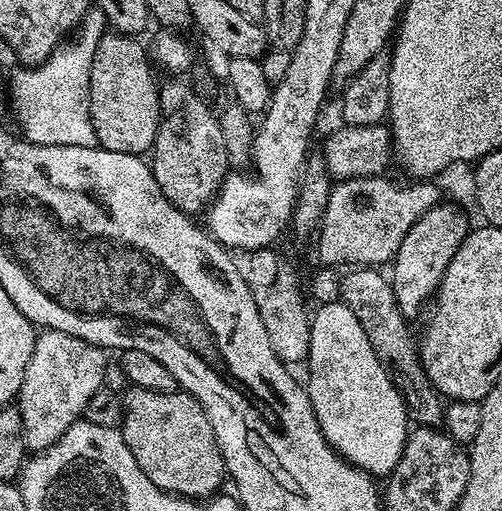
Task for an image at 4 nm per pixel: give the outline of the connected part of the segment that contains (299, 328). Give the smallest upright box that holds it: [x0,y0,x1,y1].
[243,248,311,366]

